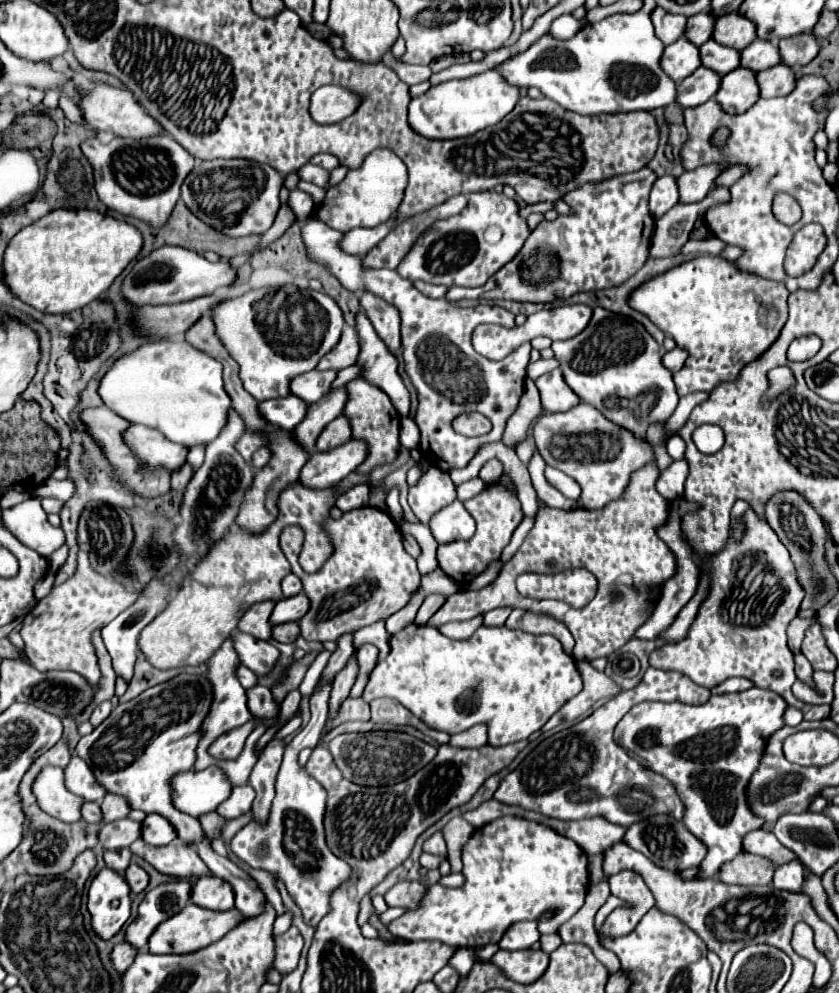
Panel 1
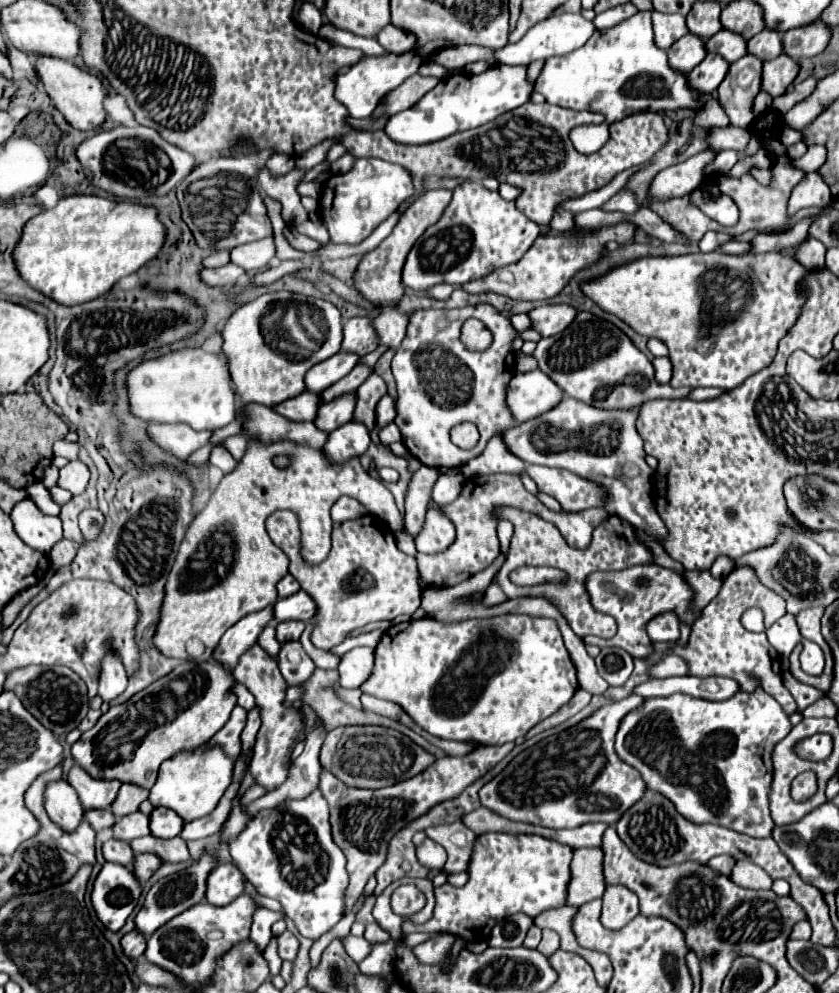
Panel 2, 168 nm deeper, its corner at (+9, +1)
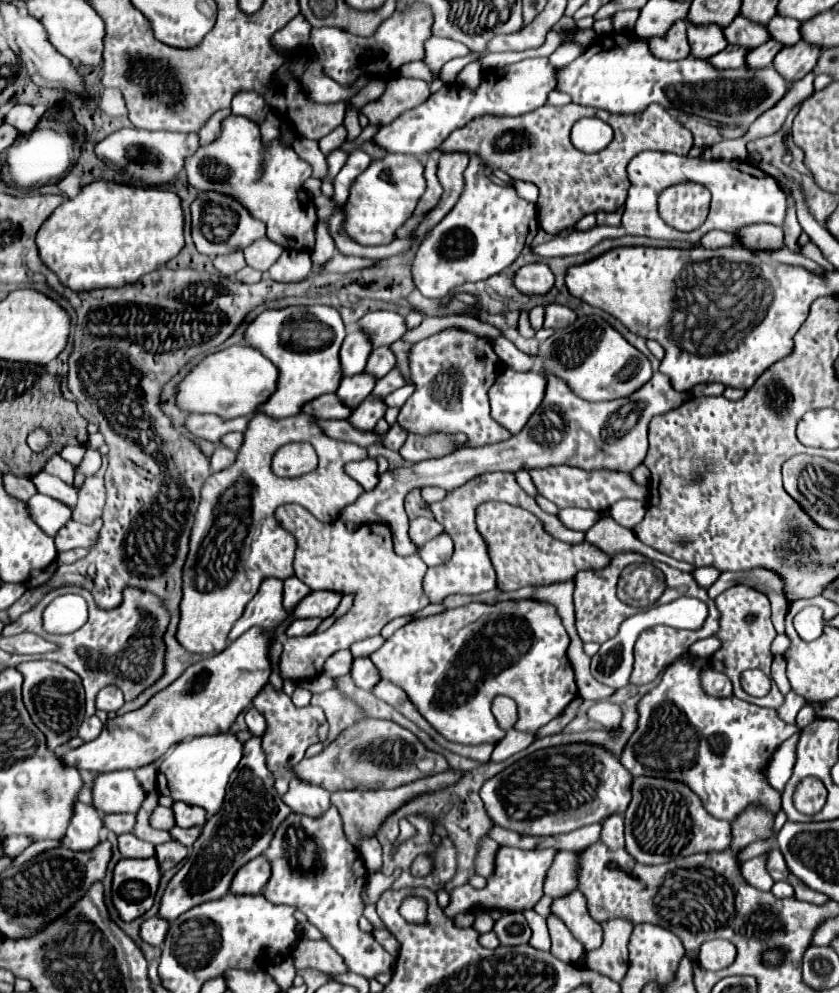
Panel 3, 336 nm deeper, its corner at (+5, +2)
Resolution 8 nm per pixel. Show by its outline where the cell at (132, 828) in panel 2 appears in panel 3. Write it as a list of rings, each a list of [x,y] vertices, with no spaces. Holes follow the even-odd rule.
[[[159,805],[159,807],[153,811],[153,815],[151,815],[151,827],[169,831],[173,825],[175,825],[173,809],[171,809],[171,807],[161,807],[161,805]]]

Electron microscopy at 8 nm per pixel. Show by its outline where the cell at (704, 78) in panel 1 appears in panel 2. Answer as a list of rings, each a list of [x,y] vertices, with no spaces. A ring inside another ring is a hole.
[[[707,54],[701,64],[697,64],[689,74],[687,74],[687,84],[699,92],[699,94],[709,94],[715,92],[721,80],[727,74],[729,64],[717,56],[717,54]]]

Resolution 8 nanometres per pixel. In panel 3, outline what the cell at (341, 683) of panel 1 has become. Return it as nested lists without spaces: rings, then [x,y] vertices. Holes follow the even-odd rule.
[[[293,777],[289,791],[283,795],[283,801],[287,801],[287,805],[295,813],[303,813],[307,817],[321,817],[331,807],[331,793]]]

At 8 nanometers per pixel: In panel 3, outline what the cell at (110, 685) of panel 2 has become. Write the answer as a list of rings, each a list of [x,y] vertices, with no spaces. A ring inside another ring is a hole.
[[[113,685],[101,689],[97,695],[97,709],[105,713],[117,713],[123,707],[123,703],[123,693]]]

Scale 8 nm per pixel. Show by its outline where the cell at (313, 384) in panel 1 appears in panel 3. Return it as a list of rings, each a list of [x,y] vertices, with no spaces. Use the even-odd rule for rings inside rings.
[[[349,331],[341,345],[341,365],[343,375],[355,375],[361,373],[367,365],[369,353],[371,353],[371,341],[367,341],[367,335],[363,331]]]

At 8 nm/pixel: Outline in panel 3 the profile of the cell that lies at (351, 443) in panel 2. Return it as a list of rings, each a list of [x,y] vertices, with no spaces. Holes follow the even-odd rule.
[[[369,395],[369,397],[353,411],[353,415],[349,417],[349,423],[351,423],[353,427],[357,427],[357,429],[369,431],[369,429],[373,429],[375,423],[385,415],[385,411],[387,411],[385,401],[379,399],[379,397],[371,397],[371,395]]]

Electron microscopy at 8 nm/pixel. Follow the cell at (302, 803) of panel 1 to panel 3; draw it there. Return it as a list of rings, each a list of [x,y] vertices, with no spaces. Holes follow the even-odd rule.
[[[335,807],[323,817],[311,819],[291,813],[277,829],[271,847],[263,853],[271,863],[271,879],[263,889],[263,895],[271,903],[293,905],[307,915],[331,947],[343,957],[347,971],[375,977],[377,973],[391,973],[395,959],[375,941],[371,933],[359,929],[357,921],[365,909],[361,891],[367,883],[367,869],[361,853],[347,841],[343,833],[343,821]]]

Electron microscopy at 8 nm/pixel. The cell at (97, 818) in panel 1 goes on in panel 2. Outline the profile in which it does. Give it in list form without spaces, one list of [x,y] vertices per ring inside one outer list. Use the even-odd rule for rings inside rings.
[[[85,810],[83,818],[95,828],[95,830],[103,830],[103,828],[111,828],[115,824],[115,816],[113,812],[107,810]]]

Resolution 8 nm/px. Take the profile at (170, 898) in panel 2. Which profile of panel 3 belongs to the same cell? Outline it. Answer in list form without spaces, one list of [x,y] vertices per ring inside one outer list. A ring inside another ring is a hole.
[[[251,737],[243,745],[243,759],[229,779],[223,809],[209,817],[207,823],[201,827],[201,835],[193,843],[185,865],[169,881],[165,895],[161,897],[159,915],[163,919],[173,921],[195,905],[223,897],[229,891],[239,867],[267,851],[275,829],[285,821],[285,817],[291,815],[291,809],[283,803],[273,783],[275,777],[267,767],[261,739]]]

